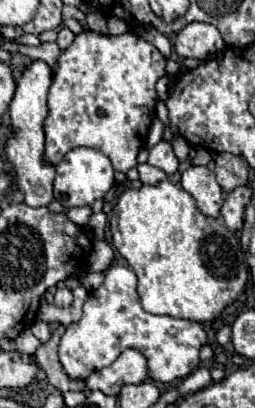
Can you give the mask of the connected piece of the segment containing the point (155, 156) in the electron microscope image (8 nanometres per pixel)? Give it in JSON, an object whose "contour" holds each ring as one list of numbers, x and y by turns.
{"contour":[[160,141,156,143,152,149,150,149,150,155,148,155,148,165,154,165,158,169,162,169,166,175,174,175,178,171,178,159,172,151,172,145,166,143,166,141]]}

